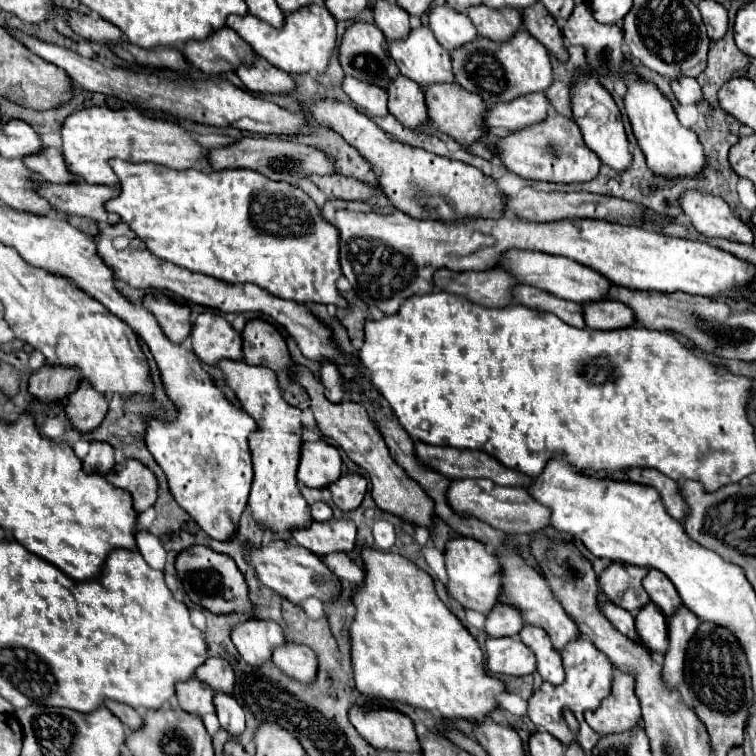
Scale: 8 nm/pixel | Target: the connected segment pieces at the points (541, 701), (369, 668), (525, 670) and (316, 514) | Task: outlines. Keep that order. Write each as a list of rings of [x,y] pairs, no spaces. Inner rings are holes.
[[[580,637],[572,643],[568,643],[568,647],[564,647],[564,651],[560,651],[560,655],[562,655],[564,669],[566,669],[564,683],[562,685],[542,683],[540,689],[534,691],[534,695],[528,699],[528,717],[536,727],[544,727],[548,733],[552,733],[564,745],[578,743],[584,751],[590,751],[596,745],[596,741],[600,739],[600,735],[584,721],[584,711],[596,709],[600,705],[600,701],[606,695],[610,695],[614,665],[602,655],[602,651],[592,647],[592,643],[586,637]],[[564,709],[570,709],[574,713],[574,717],[578,719],[580,727],[576,733],[568,733],[568,725],[562,715]]]
[[[362,547],[360,557],[366,575],[364,583],[352,591],[356,615],[350,625],[356,687],[366,695],[396,699],[438,713],[442,719],[484,719],[498,705],[496,697],[506,687],[500,679],[484,671],[482,649],[478,647],[476,639],[466,631],[466,627],[438,599],[432,577],[410,559],[390,551]]]
[[[488,637],[486,641],[486,667],[490,673],[502,675],[530,675],[536,671],[536,657],[520,643],[520,637]]]
[[[318,501],[318,503],[314,503],[312,507],[310,507],[310,513],[312,513],[312,519],[316,519],[316,521],[328,521],[330,517],[332,517],[332,509],[330,509],[330,505],[326,505],[324,501]]]

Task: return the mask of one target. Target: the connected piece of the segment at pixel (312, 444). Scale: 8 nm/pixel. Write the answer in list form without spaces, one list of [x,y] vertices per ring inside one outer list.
[[[326,439],[304,441],[298,465],[300,483],[304,483],[306,487],[324,489],[340,475],[342,475],[342,459],[334,445],[330,445]]]

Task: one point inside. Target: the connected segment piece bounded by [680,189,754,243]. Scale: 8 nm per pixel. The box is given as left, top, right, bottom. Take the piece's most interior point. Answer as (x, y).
(710, 215)

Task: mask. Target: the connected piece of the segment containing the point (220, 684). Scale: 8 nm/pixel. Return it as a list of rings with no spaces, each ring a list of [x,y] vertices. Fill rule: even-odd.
[[[208,657],[206,663],[196,669],[196,679],[210,685],[214,691],[232,693],[234,689],[234,671],[222,657]]]

